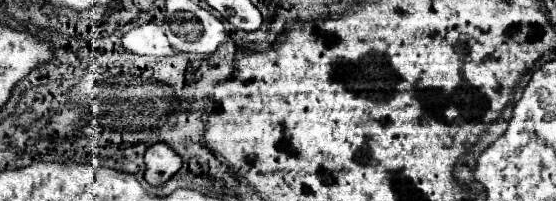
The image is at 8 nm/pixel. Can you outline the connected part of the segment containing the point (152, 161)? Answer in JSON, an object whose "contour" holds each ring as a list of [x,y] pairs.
{"contour":[[[154,143],[152,147],[148,147],[144,163],[146,163],[144,179],[150,185],[162,185],[182,167],[180,155],[174,149],[170,149],[166,143]]]}

